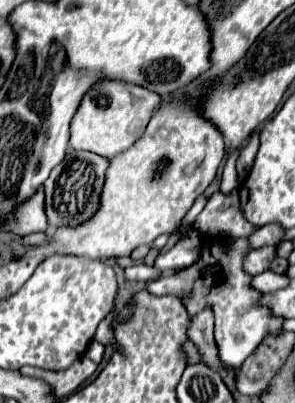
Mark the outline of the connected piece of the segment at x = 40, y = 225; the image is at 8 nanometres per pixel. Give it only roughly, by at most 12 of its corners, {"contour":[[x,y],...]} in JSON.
{"contour":[[44,190],[24,202],[16,234],[46,230]]}

